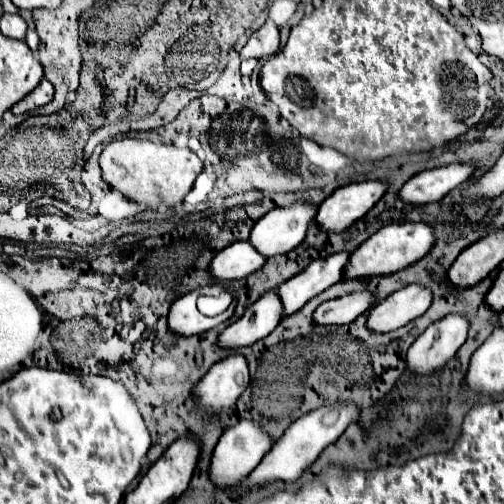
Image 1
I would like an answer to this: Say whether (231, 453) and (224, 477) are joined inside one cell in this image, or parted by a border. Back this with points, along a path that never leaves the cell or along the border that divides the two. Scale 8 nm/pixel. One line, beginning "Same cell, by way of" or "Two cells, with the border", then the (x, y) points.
Same cell, by way of (230, 465)

